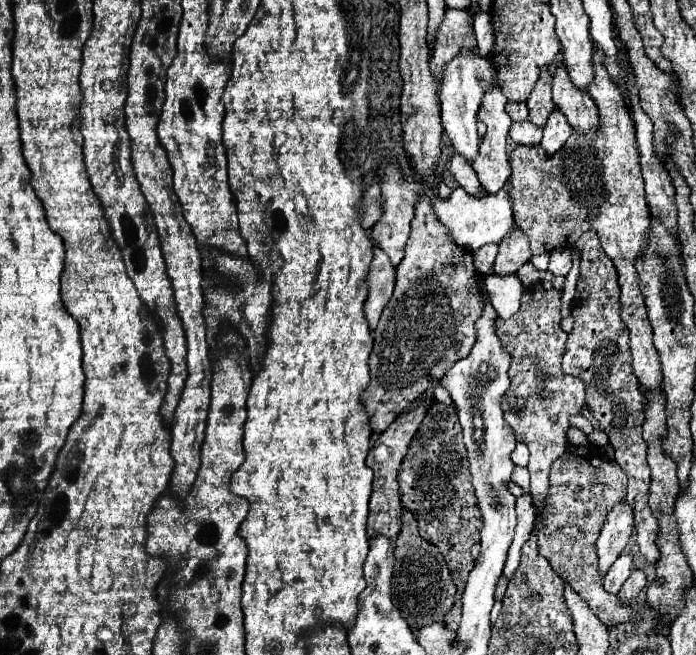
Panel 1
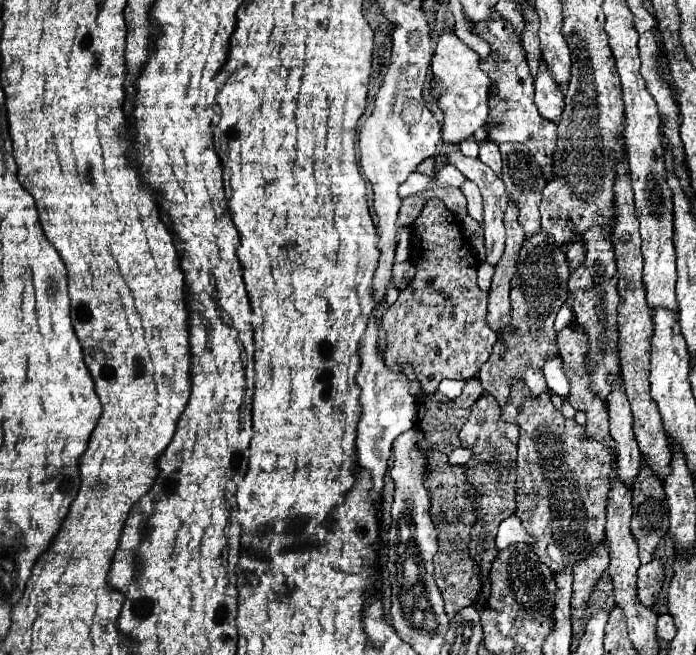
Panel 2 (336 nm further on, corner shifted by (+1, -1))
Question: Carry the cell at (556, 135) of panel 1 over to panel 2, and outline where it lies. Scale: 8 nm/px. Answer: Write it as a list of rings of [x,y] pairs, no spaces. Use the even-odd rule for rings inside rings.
[[[543,60],[535,76],[535,106],[543,118],[559,122],[563,110],[563,92],[555,78],[551,78],[551,72],[549,68],[545,68]]]

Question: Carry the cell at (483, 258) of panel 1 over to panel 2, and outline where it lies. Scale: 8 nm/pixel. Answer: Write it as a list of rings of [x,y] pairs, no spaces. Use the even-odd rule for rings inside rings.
[[[487,262],[479,264],[479,286],[481,286],[481,290],[489,290],[491,278],[493,278],[493,266],[489,266]]]

